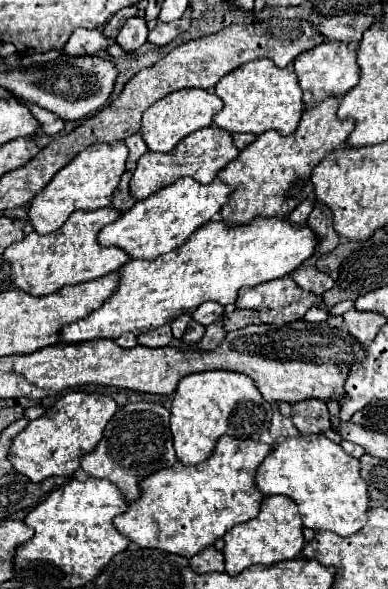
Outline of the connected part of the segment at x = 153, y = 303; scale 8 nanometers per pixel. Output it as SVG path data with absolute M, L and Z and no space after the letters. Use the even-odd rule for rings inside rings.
M254 219L248 225L240 227L228 227L220 221L208 221L204 227L196 229L182 247L174 249L172 253L166 253L154 261L128 261L118 269L118 285L116 291L110 295L108 301L102 303L102 307L94 309L88 317L66 325L58 335L60 343L80 343L90 339L118 339L122 333L134 333L140 335L142 331L150 331L156 327L162 327L166 323L172 323L182 313L192 313L198 309L204 301L216 301L220 305L236 303L236 295L240 287L254 287L278 277L284 277L292 273L296 267L300 267L304 261L308 261L314 253L316 237L314 233L304 227L292 227L288 219Z

